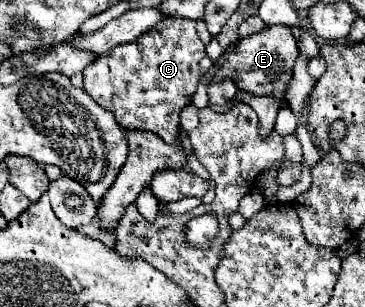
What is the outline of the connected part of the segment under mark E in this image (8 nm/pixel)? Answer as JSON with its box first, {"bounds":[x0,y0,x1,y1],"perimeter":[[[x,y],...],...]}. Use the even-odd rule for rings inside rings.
{"bounds":[216,25,298,99],"perimeter":[[[266,25],[262,31],[242,39],[234,53],[226,55],[220,71],[216,73],[216,79],[228,77],[244,91],[250,91],[252,95],[272,95],[284,99],[284,91],[288,89],[288,83],[292,79],[292,67],[296,57],[298,57],[298,49],[290,27]]]}

